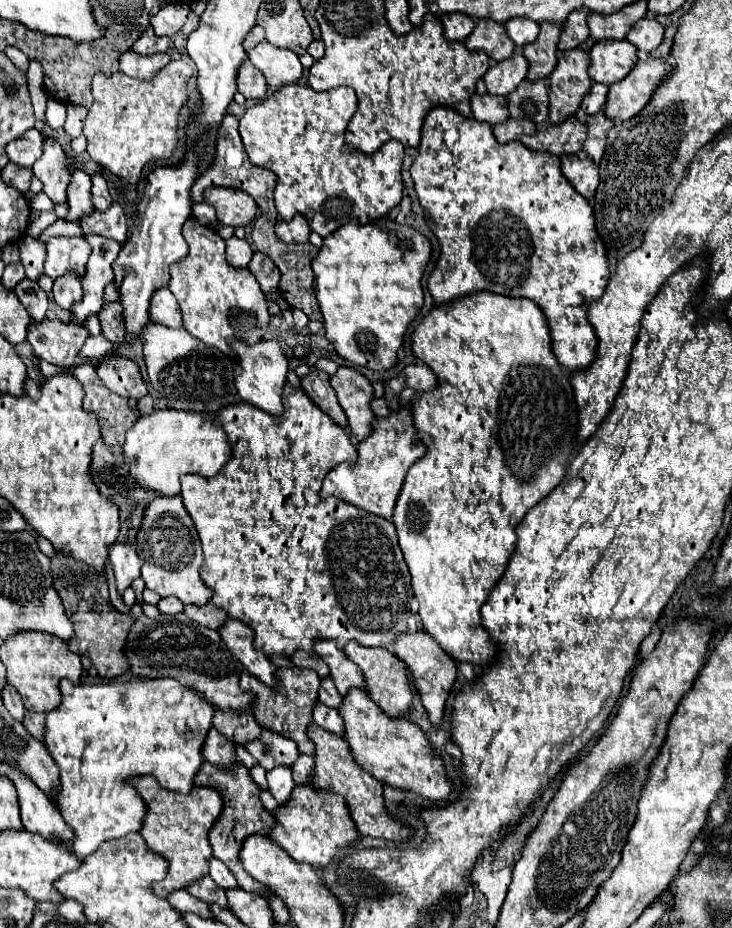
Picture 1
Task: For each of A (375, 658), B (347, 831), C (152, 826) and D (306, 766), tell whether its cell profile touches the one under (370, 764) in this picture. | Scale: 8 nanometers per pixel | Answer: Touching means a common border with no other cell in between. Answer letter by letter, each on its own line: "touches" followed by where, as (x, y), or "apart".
A: touches (380, 706)
B: apart
C: apart
D: apart

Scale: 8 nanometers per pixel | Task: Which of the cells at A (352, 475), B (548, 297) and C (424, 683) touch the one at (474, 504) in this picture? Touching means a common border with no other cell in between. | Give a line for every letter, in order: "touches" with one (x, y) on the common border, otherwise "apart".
A: touches (414, 462)
B: touches (522, 297)
C: touches (438, 644)

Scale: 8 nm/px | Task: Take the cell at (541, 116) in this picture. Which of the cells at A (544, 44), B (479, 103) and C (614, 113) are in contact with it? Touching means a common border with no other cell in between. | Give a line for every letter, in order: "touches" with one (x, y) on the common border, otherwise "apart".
A: touches (536, 79)
B: touches (507, 107)
C: apart

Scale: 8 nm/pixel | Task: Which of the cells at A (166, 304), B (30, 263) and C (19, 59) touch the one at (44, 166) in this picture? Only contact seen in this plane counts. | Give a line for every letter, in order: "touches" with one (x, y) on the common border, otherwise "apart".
A: apart
B: apart
C: apart

